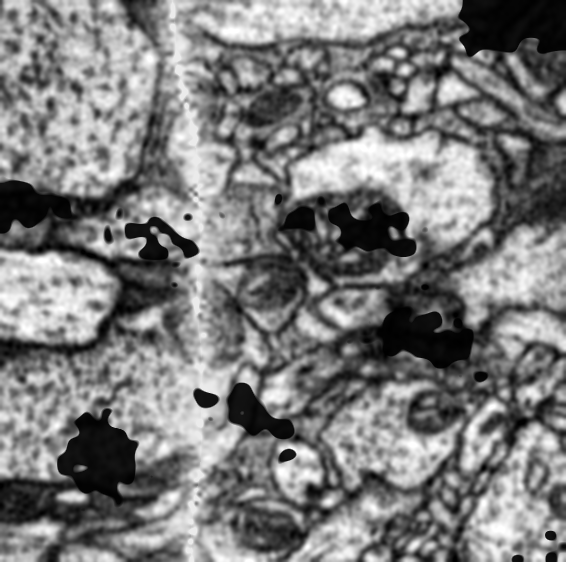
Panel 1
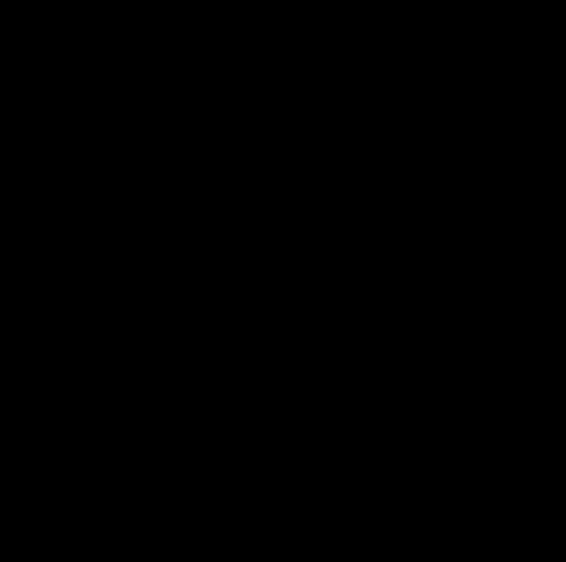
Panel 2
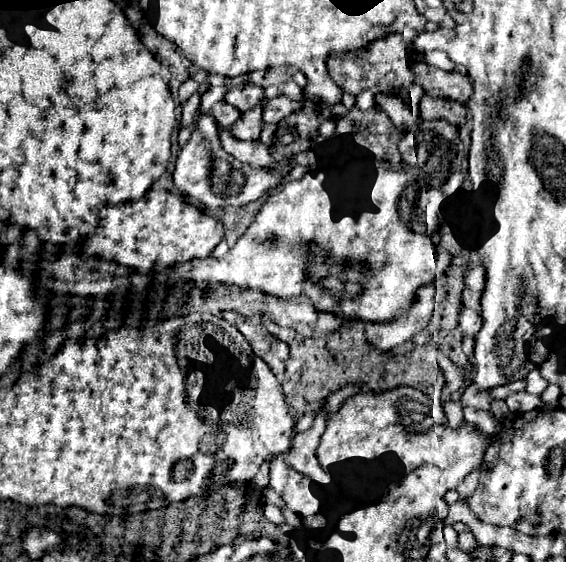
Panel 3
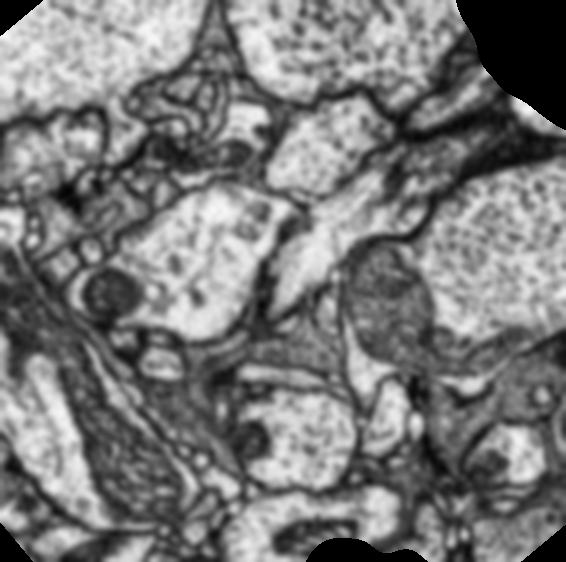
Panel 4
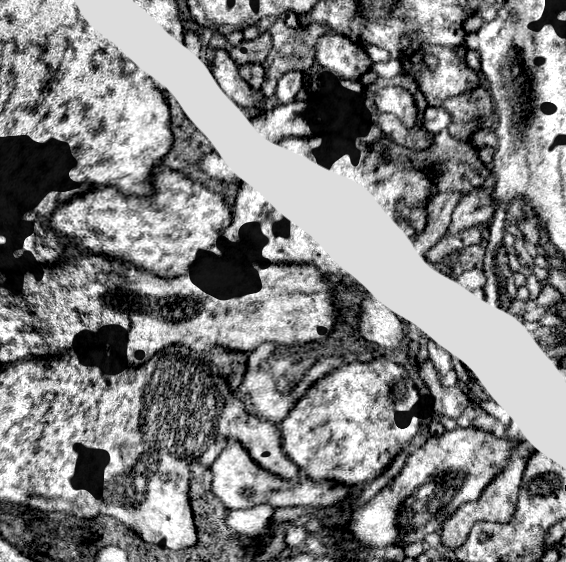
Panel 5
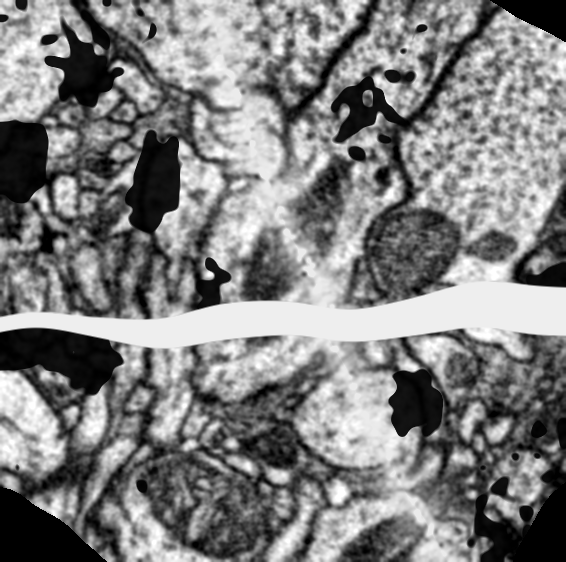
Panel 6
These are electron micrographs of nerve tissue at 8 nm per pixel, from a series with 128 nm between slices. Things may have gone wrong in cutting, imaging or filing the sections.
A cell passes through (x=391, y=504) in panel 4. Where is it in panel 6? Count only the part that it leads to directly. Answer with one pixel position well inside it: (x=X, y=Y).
(x=351, y=543)

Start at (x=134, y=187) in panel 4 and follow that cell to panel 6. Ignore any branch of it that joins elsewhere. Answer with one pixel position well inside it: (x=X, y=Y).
(x=88, y=201)

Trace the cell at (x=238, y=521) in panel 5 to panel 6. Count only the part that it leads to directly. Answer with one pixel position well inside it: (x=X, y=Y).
(x=475, y=412)

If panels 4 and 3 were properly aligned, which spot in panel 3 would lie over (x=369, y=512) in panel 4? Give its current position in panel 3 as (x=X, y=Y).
(x=366, y=536)

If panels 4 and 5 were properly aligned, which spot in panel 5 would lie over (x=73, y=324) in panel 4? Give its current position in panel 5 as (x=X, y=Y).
(x=491, y=163)

